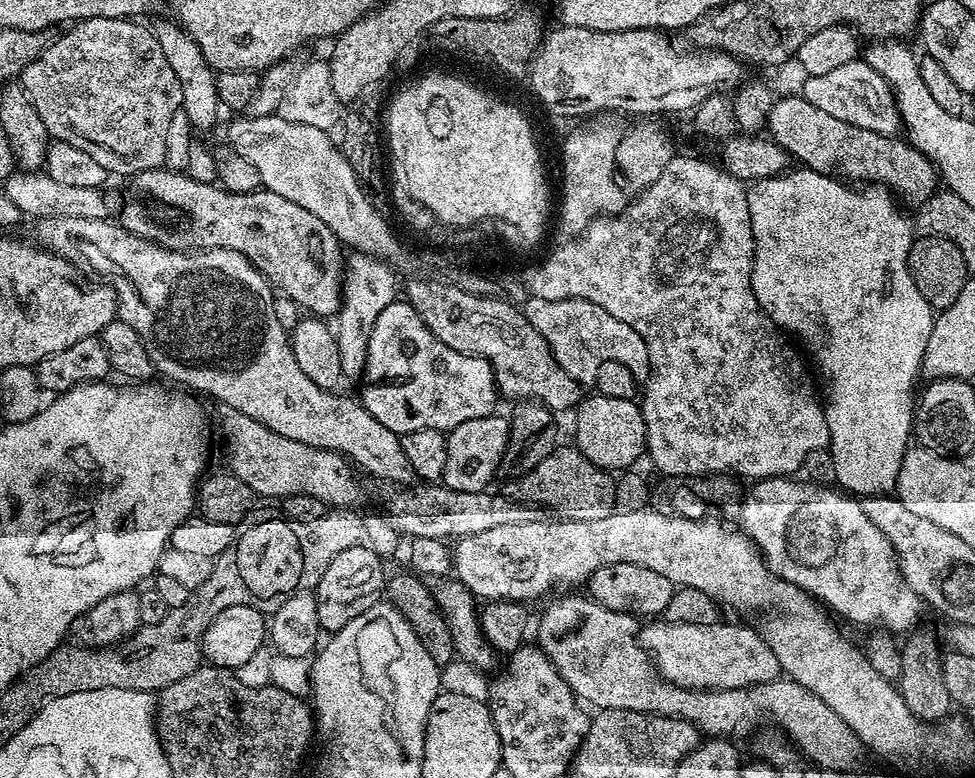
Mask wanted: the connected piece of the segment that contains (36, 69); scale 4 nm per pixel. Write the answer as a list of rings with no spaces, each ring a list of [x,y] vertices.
[[[90,18],[77,20],[56,41],[49,43],[22,73],[22,83],[30,102],[38,110],[38,118],[46,125],[52,140],[70,142],[78,150],[86,150],[109,173],[123,178],[154,170],[166,158],[166,133],[170,118],[181,111],[182,89],[173,67],[166,62],[155,31],[135,19]]]

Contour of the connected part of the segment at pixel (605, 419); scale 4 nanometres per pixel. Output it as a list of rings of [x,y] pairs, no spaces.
[[[599,394],[585,395],[574,409],[576,415],[576,440],[574,446],[586,457],[595,468],[602,468],[609,474],[619,473],[621,470],[628,470],[641,455],[646,452],[648,439],[646,438],[646,426],[644,425],[644,414],[641,405],[636,400],[626,398],[606,398]]]

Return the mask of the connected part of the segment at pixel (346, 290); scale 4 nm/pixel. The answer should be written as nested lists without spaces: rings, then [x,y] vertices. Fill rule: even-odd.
[[[352,254],[346,260],[346,279],[342,284],[340,308],[334,317],[334,331],[338,342],[338,358],[342,358],[342,370],[345,377],[360,376],[364,371],[366,350],[370,342],[370,330],[378,322],[378,314],[386,310],[397,299],[398,284],[396,276],[389,265],[377,260],[375,256]],[[336,323],[336,324],[335,324]]]

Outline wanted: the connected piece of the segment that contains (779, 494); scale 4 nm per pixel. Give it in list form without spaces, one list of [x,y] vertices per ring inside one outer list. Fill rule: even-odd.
[[[770,476],[766,480],[755,481],[751,485],[753,488],[749,492],[747,489],[740,501],[739,527],[763,554],[769,570],[823,602],[837,617],[845,616],[852,624],[882,624],[883,629],[896,634],[915,629],[922,609],[920,596],[914,594],[914,590],[906,584],[906,578],[902,578],[896,553],[886,534],[870,522],[863,503],[835,487],[823,488],[820,484],[807,484],[796,479],[800,478]]]

